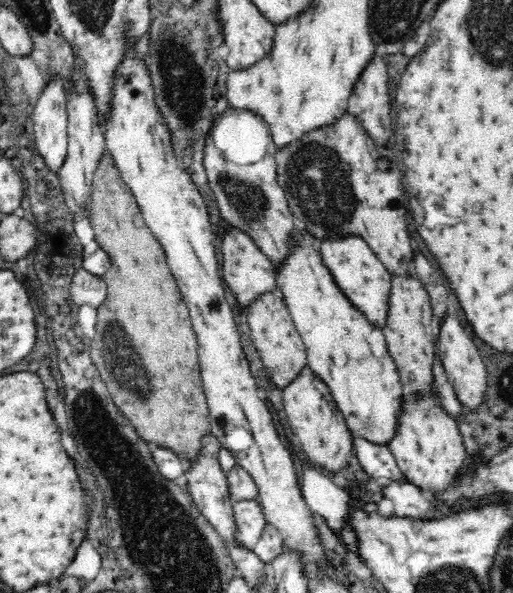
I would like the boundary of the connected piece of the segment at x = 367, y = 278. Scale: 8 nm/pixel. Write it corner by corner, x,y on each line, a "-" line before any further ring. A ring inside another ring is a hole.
338,236
321,240
319,247
323,264
329,269
342,293
364,312
365,318
383,329
389,312
391,273
360,236

